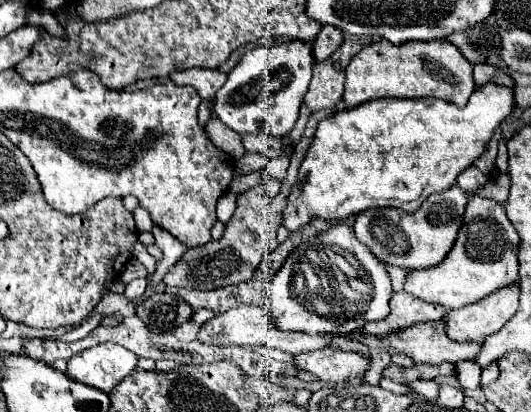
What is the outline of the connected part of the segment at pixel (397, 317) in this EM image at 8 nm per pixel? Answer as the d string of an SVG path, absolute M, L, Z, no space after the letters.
M399 291L391 297L391 315L381 321L367 323L363 331L373 335L387 335L399 327L409 327L421 321L443 319L447 313L449 313L447 307L441 307L437 303L425 303L423 299L417 299L407 291Z

